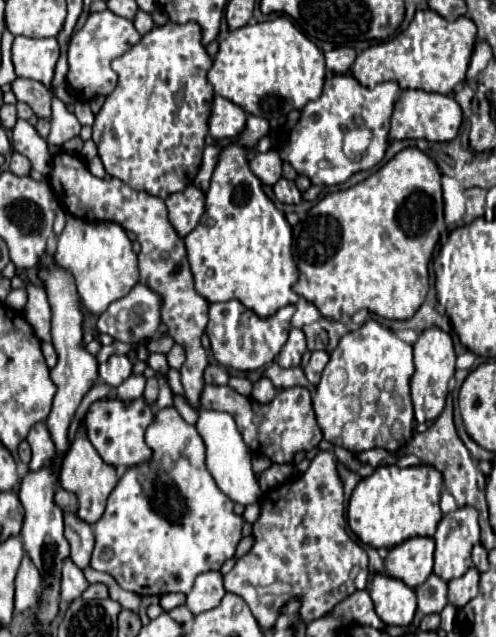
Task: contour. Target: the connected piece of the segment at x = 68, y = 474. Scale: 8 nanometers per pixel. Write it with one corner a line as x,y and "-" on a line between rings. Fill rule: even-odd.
81,428
77,430
77,438
75,442
71,444
71,450
67,452
67,456
63,458
63,466
61,466
61,474
59,474
59,484
77,494
77,500
79,500
79,510
77,510
77,518
79,520
85,520
87,524
95,524
103,512
105,512
105,504
107,504
107,498
111,494
111,490
115,488
117,484
117,470
109,464
105,464
101,460
101,456
97,454
97,450
91,446
91,442
85,438
85,434
81,432

